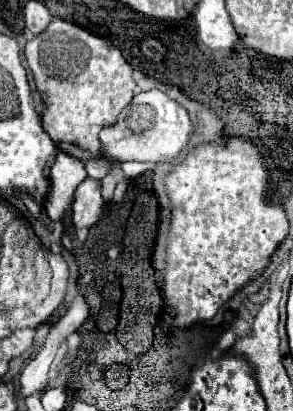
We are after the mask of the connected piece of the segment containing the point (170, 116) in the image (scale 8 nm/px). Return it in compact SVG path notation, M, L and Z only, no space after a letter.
M147 91L139 93L131 99L131 103L121 111L113 125L105 125L99 133L101 151L107 161L171 161L175 159L181 149L187 145L191 135L191 119L187 111L167 97L163 91Z

